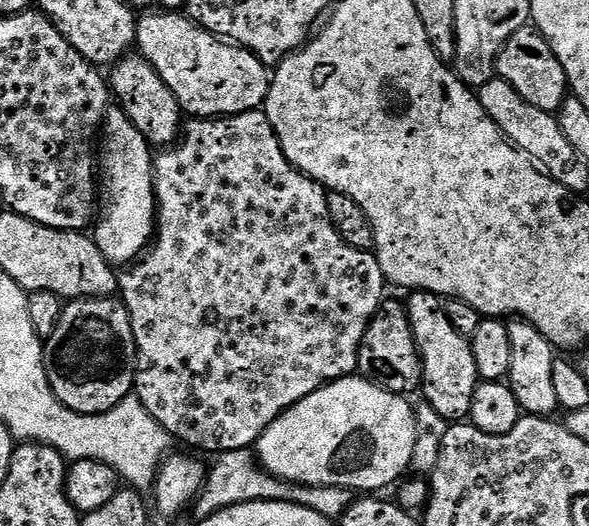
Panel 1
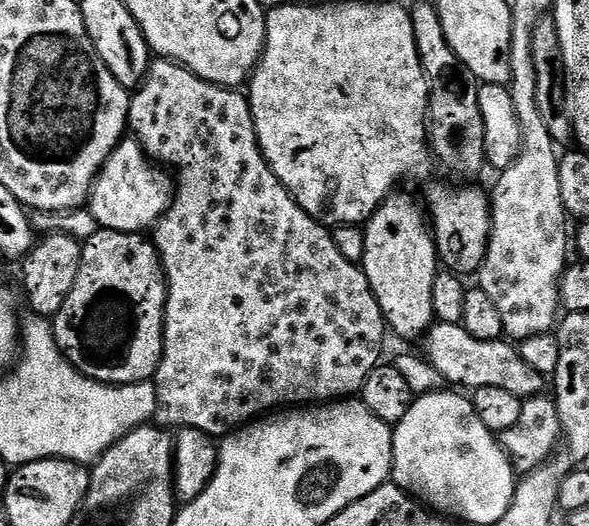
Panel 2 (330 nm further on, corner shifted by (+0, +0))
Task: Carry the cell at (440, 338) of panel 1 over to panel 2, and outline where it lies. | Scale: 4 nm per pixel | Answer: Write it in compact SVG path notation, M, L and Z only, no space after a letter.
M404 190L387 196L371 218L363 225L364 260L362 267L370 282L370 290L374 290L374 298L384 315L384 323L392 328L404 340L416 340L427 337L428 329L437 323L434 314L434 278L441 267L439 256L436 255L436 237L433 236L429 221L422 211L422 204Z

